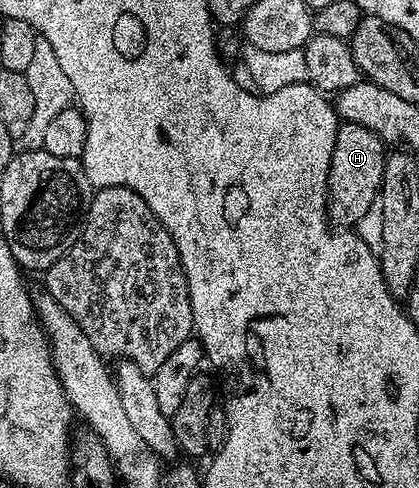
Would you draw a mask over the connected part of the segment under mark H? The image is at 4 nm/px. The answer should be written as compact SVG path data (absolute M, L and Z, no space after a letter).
M341 122L336 129L328 174L328 222L336 229L355 228L356 222L377 206L383 185L386 144L362 125Z

